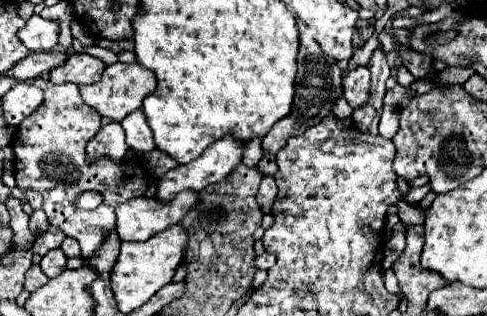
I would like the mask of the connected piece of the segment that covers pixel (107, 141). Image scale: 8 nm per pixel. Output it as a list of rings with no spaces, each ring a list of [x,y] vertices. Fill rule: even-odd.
[[[108,123],[102,125],[102,129],[90,139],[86,153],[88,153],[88,161],[96,161],[102,155],[108,157],[116,157],[122,159],[128,153],[128,145],[126,145],[126,137],[124,137],[124,129],[120,123]]]

